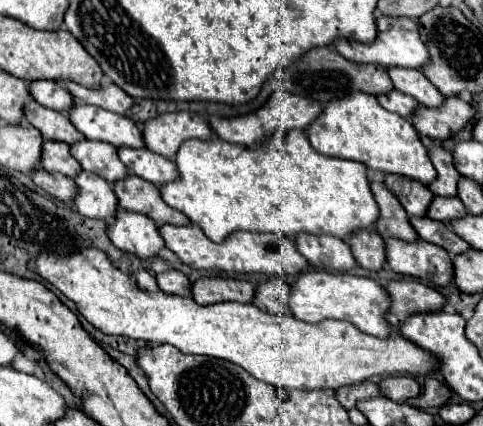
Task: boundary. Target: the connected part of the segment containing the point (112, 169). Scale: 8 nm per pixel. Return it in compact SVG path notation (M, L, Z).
M87 138L79 140L71 144L71 156L81 164L83 170L95 172L111 184L129 174L125 164L119 160L115 146L107 146L107 142L95 142Z

